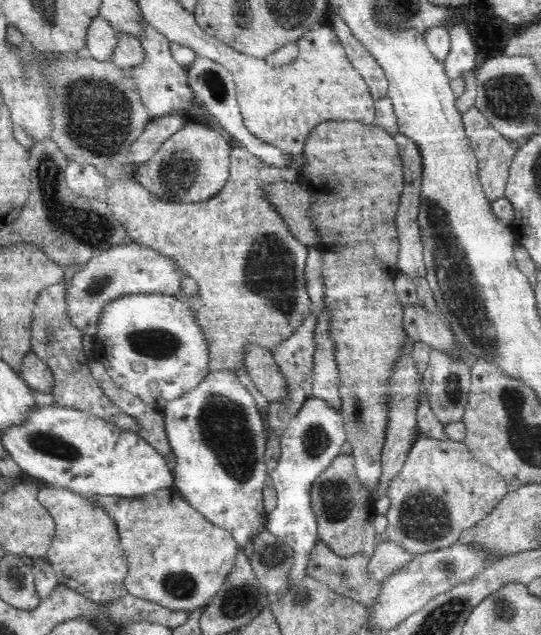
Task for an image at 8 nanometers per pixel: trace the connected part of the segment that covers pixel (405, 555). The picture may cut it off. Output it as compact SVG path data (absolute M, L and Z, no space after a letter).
M382 539L377 543L374 554L371 556L368 565L368 572L371 578L382 583L395 570L405 567L416 554L410 554L401 546L388 540Z

